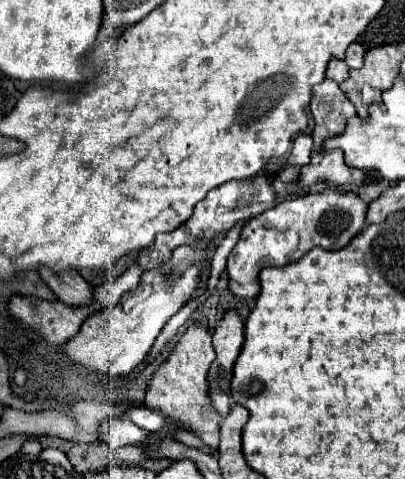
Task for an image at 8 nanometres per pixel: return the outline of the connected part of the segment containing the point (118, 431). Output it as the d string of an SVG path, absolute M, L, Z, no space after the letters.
M111 419L111 423L103 423L99 437L111 447L119 449L131 443L143 443L143 439L147 439L147 433L127 419Z

